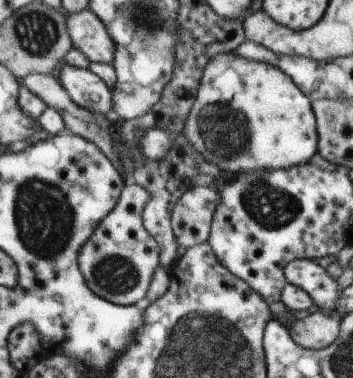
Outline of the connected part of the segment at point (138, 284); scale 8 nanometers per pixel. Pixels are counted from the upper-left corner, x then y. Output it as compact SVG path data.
M127 181L118 205L102 219L78 254L80 273L84 275L88 287L116 305L131 306L140 301L148 291L154 269L158 267L160 245L144 225L144 211L149 196L141 185Z

